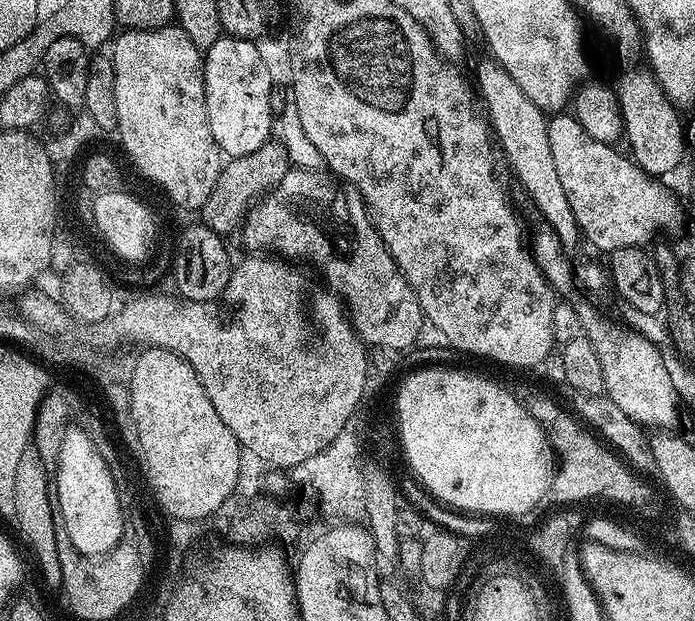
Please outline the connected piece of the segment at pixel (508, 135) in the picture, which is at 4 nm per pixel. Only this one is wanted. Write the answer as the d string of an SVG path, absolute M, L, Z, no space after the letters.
M485 58L477 66L474 88L482 101L483 111L503 159L504 156L508 159L517 182L524 187L525 194L540 211L540 216L544 219L541 221L552 228L554 234L558 234L565 250L572 250L576 243L581 243L582 237L574 218L574 210L570 210L570 201L566 198L566 190L562 190L562 181L558 179L558 170L554 166L554 153L550 150L548 133L549 117L541 108L534 106L534 102L530 102L526 94L522 94L518 82L514 82L514 78L510 78L510 74L506 74L506 70L491 58Z

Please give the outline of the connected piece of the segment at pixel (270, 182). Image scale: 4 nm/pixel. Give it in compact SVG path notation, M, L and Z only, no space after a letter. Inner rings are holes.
M269 138L258 150L250 150L250 154L231 157L221 167L218 182L214 182L214 190L210 190L210 198L206 198L202 209L202 222L219 236L227 237L241 227L249 218L249 213L264 199L268 193L273 192L286 178L289 170L288 155L279 139Z

